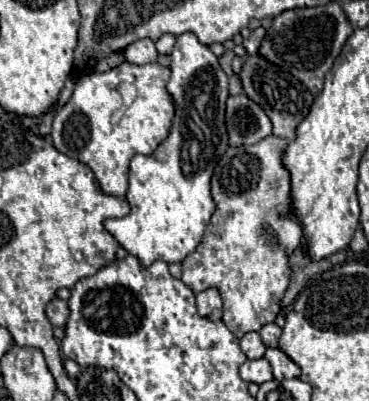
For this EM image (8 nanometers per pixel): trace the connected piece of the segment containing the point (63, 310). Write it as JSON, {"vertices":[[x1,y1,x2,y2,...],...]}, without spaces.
{"vertices":[[54,297,48,305,46,305,46,317,48,321,54,325,54,327,64,327,66,325,66,319,68,319,68,303]]}

